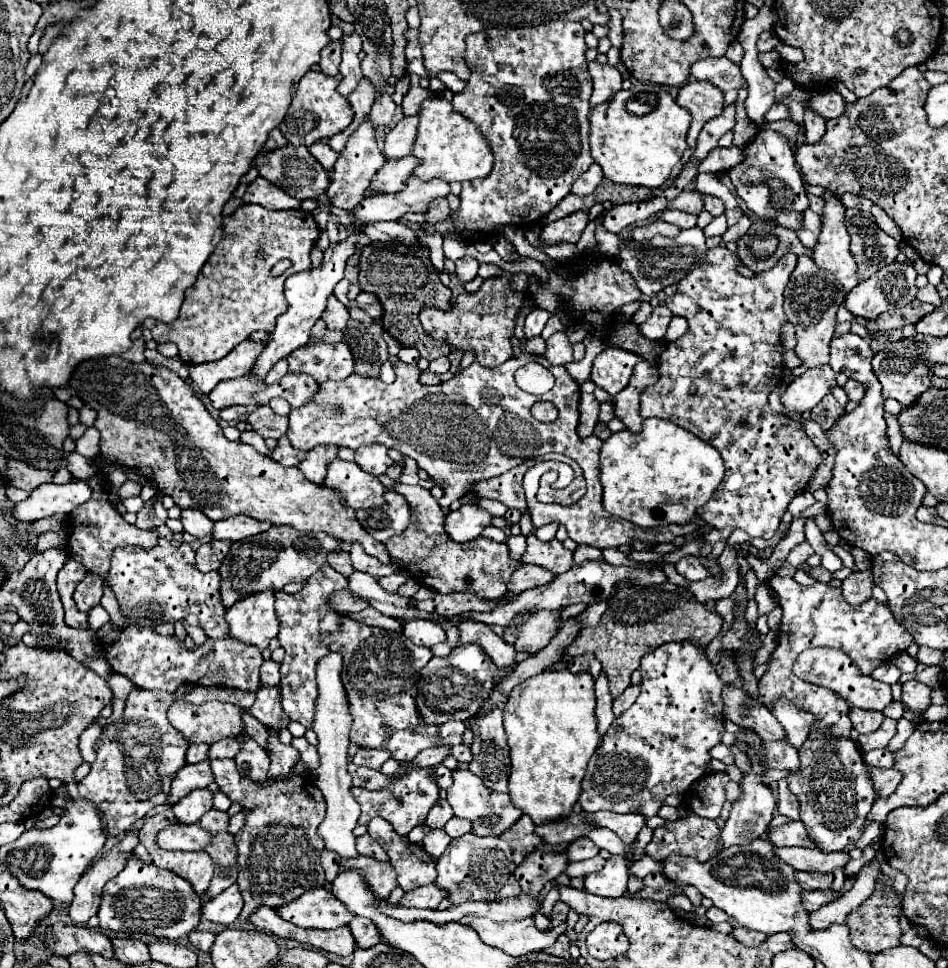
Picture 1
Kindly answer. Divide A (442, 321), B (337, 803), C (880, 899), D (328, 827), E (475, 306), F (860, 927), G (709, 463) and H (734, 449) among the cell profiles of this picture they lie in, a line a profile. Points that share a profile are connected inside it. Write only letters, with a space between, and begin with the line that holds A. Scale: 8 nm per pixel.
A E
B D
C F
G
H

